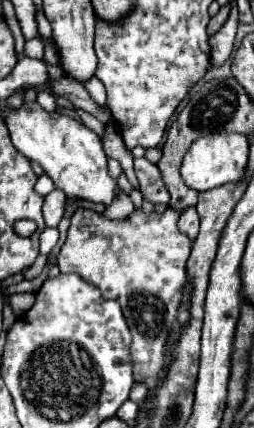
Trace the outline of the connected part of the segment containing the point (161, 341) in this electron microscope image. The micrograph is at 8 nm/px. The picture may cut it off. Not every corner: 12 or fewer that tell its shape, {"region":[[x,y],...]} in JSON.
{"region":[[75,209],[59,251],[119,301],[135,381],[163,367],[191,239],[179,213]]}

